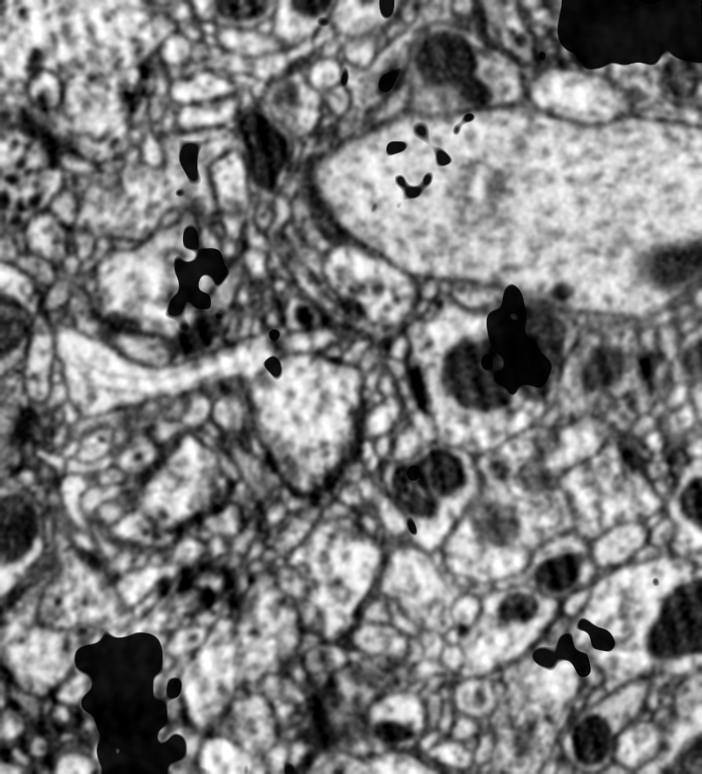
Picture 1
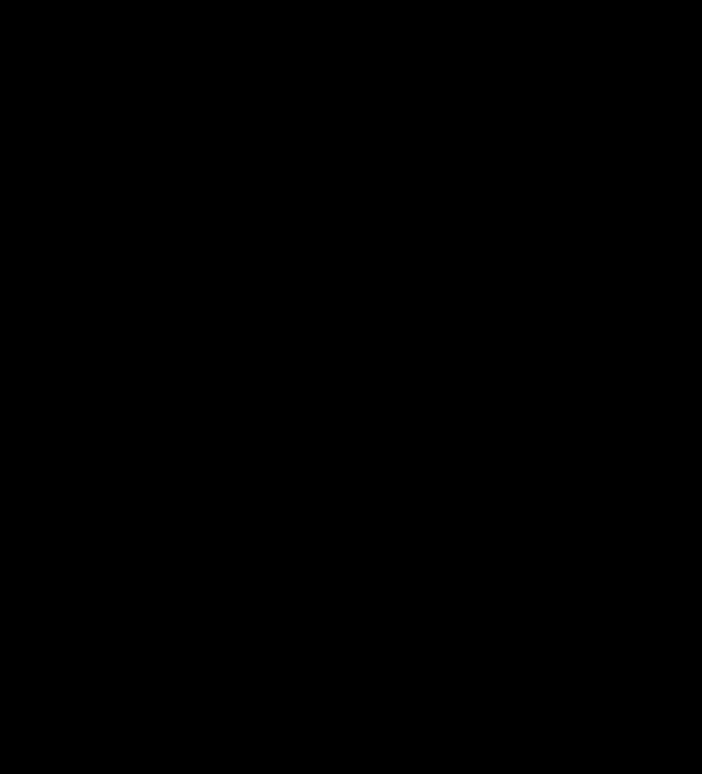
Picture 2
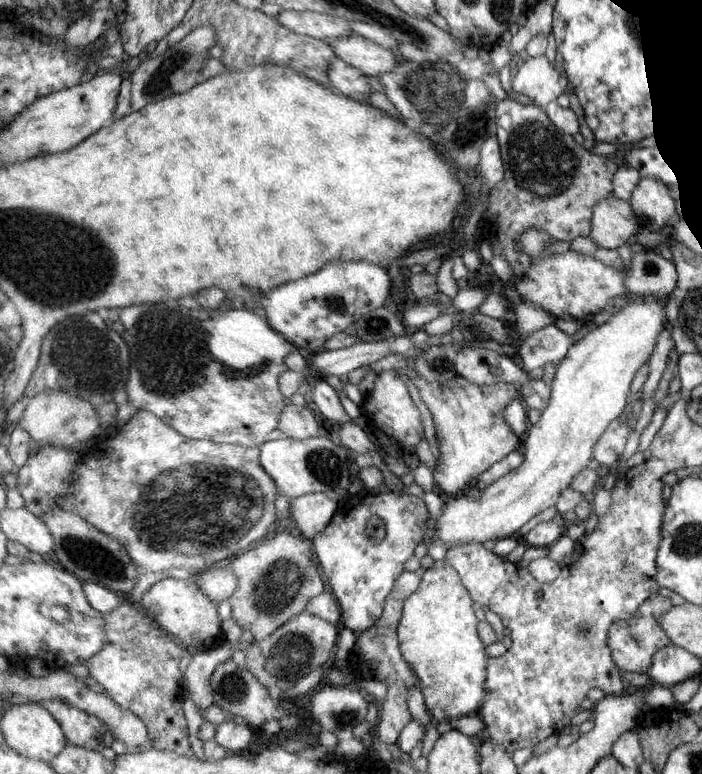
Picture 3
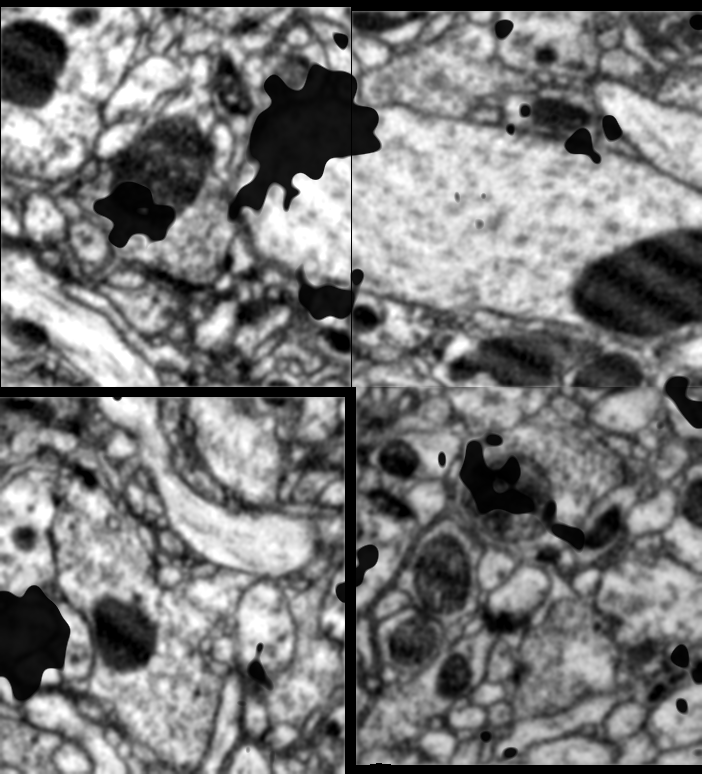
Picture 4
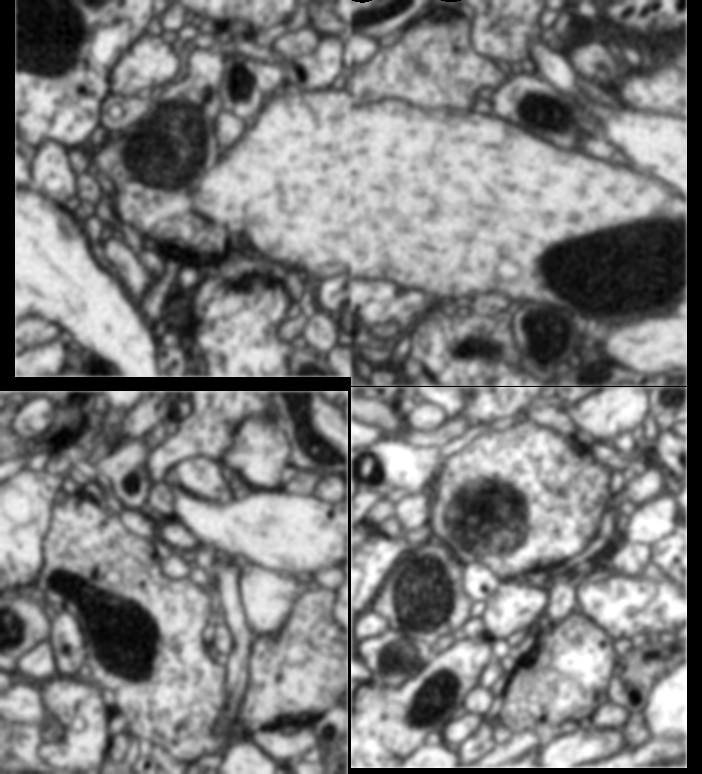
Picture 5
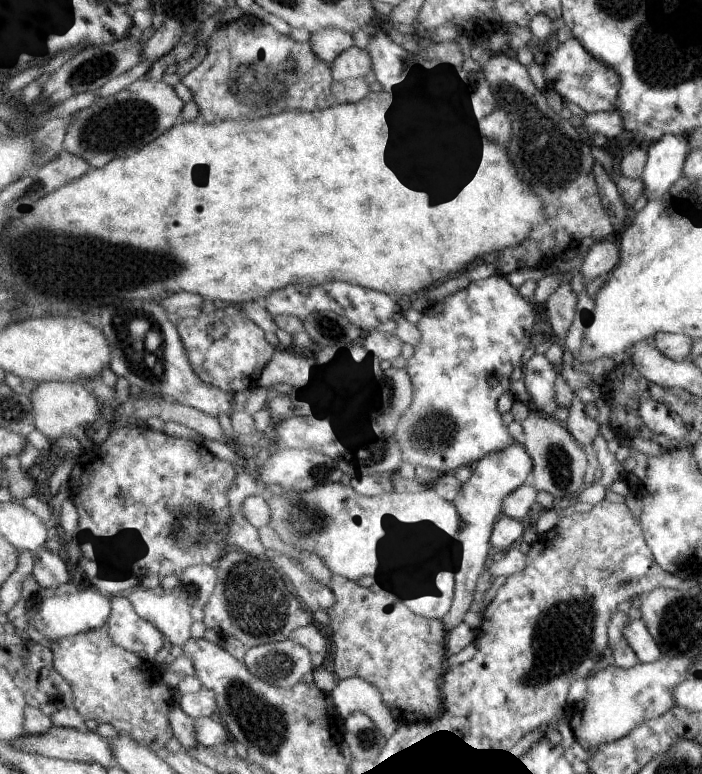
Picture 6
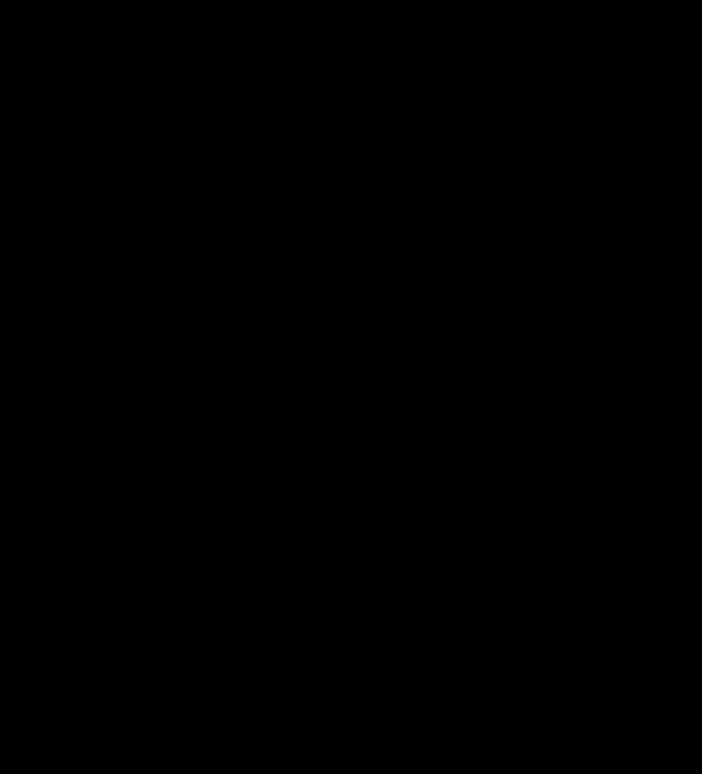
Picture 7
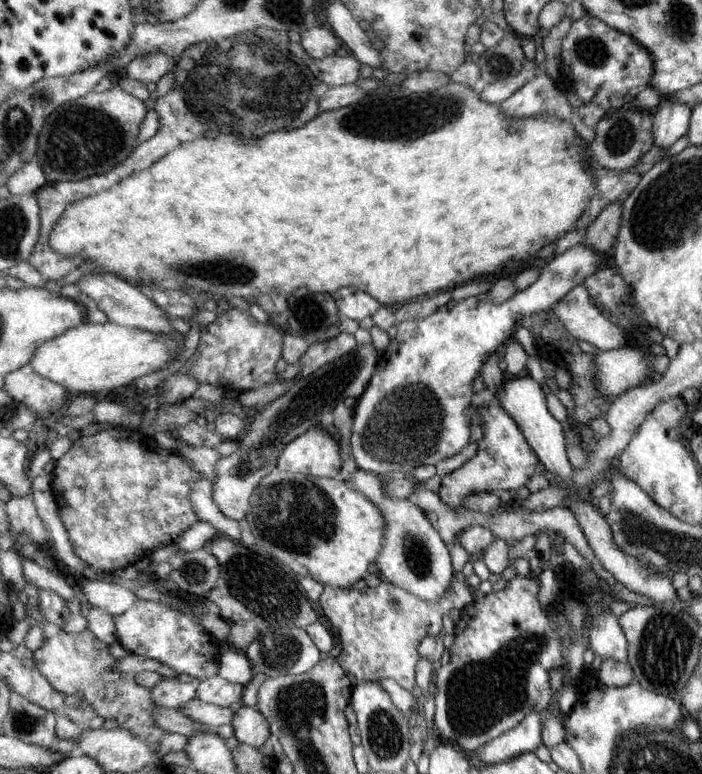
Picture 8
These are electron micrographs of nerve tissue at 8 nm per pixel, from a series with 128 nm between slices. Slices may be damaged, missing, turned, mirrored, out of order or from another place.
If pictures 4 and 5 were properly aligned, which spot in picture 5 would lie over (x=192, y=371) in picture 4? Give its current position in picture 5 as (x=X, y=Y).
(x=198, y=346)

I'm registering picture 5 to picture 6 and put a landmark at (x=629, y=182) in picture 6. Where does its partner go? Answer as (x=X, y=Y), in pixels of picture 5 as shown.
(x=86, y=172)

